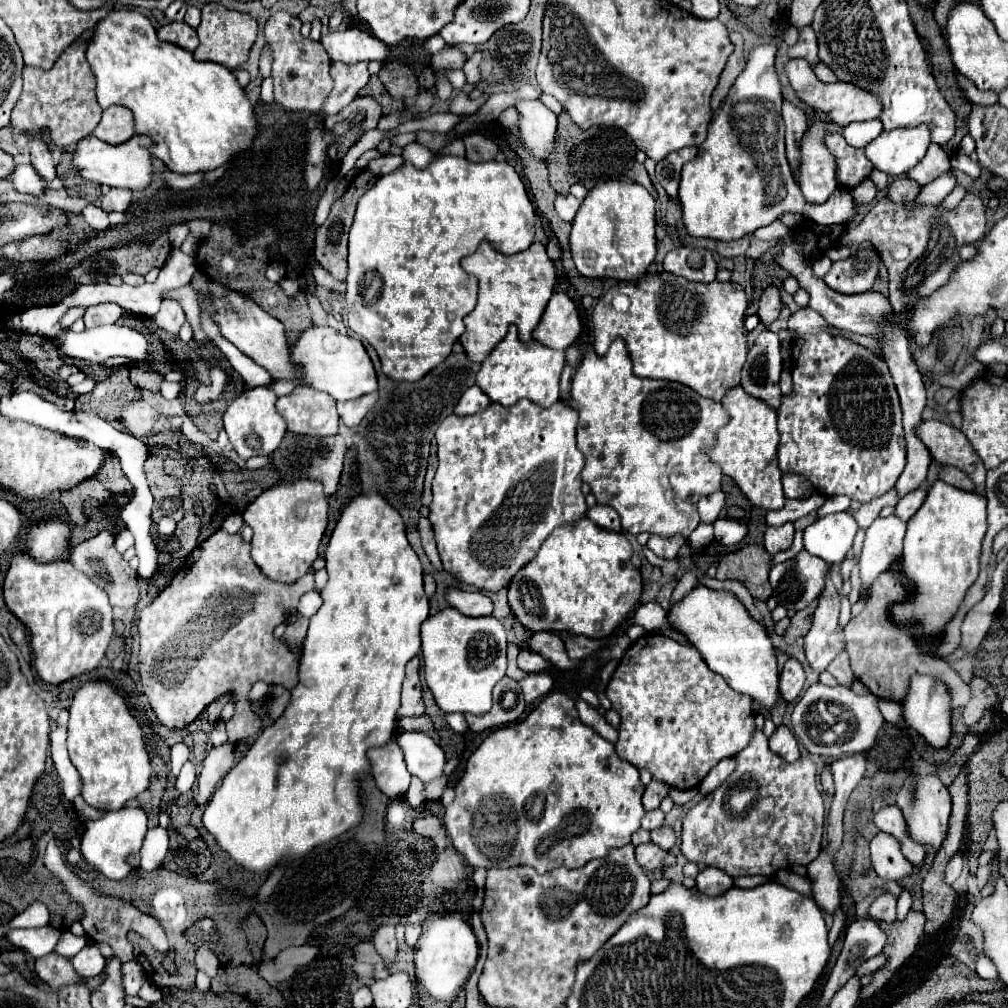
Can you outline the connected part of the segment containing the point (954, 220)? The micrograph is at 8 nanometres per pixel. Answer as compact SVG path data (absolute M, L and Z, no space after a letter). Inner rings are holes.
M967 194L953 212L943 212L937 206L907 210L903 204L879 200L873 210L853 230L847 230L841 244L873 244L889 270L889 302L897 316L907 316L919 298L933 294L949 282L949 276L961 262L961 246L975 244L987 234L985 206L981 198Z

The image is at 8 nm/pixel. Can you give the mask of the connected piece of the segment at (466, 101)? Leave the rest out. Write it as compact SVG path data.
M459 92L459 94L451 100L449 112L455 112L455 114L473 114L485 100L487 100L487 94L483 94L483 96L477 98L477 100L471 100L465 92Z

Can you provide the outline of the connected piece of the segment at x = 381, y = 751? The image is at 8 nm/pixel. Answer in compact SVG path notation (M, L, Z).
M389 742L381 748L371 748L367 758L371 762L371 774L383 794L397 798L407 792L411 774L407 770L403 750L395 742Z

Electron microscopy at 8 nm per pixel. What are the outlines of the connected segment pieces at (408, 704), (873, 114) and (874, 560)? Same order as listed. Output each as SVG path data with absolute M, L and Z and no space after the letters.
M413 658L407 664L407 676L403 680L403 692L401 692L401 708L399 716L415 718L423 716L425 706L421 700L421 682L419 682L419 658Z
M789 58L785 64L785 74L793 86L793 90L797 92L797 96L807 102L815 112L825 114L827 120L845 126L849 122L865 122L865 120L875 120L881 114L881 98L873 92L867 92L859 86L847 84L847 82L833 82L833 84L825 84L821 80L817 80L813 68L809 68L809 62L803 58Z
M897 516L875 518L873 524L867 528L863 552L859 558L861 596L865 596L875 584L875 580L885 570L889 570L889 566L899 558L903 550L903 536L905 536L905 522L897 520Z

